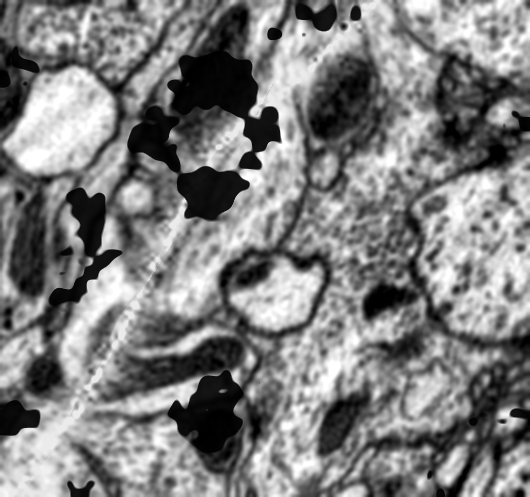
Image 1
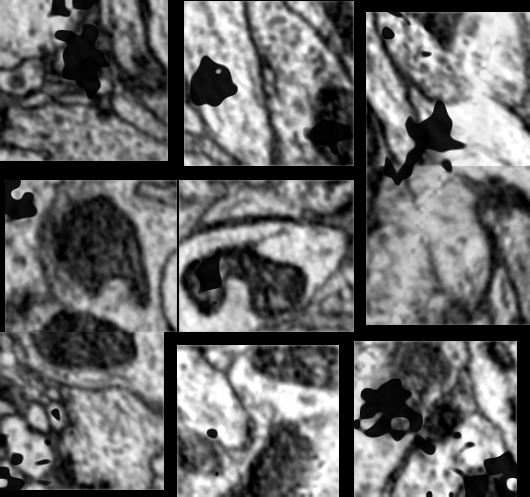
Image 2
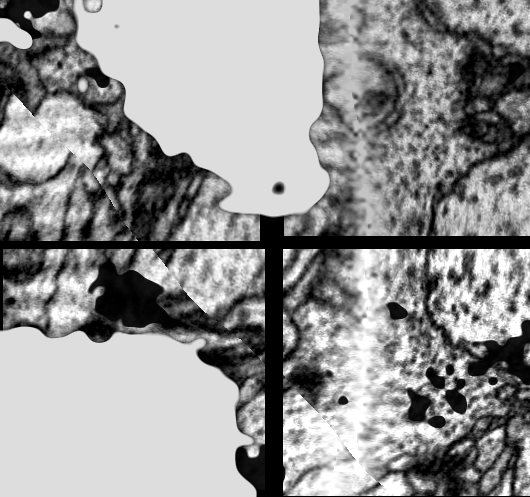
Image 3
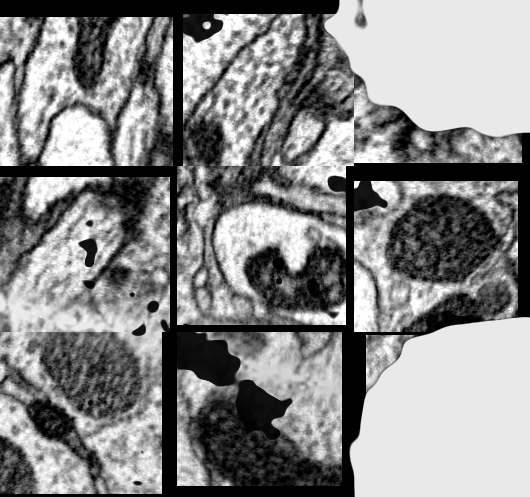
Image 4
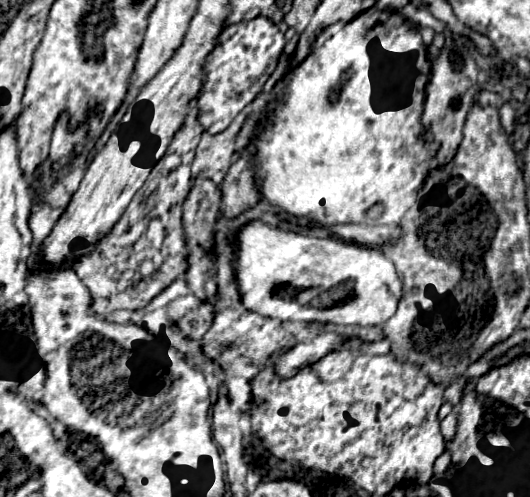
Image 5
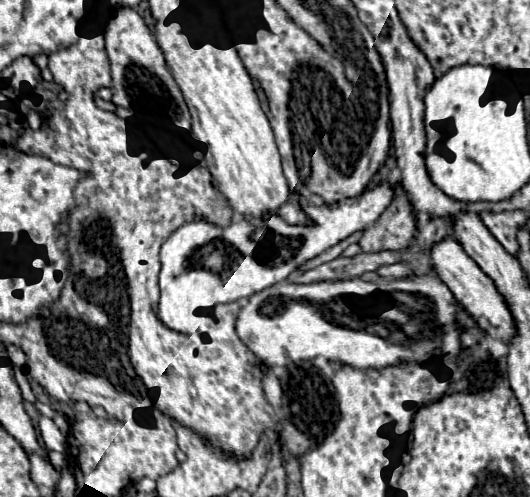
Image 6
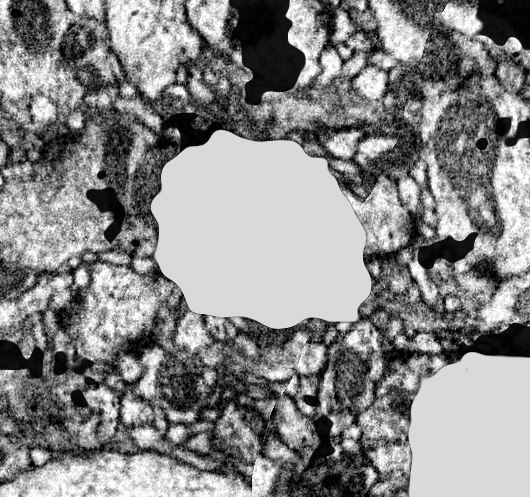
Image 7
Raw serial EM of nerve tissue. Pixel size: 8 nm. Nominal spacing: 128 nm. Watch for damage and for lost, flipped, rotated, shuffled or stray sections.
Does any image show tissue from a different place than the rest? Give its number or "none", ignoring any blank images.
7

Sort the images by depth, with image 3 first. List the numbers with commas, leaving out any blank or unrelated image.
3, 1, 6, 2, 4, 5

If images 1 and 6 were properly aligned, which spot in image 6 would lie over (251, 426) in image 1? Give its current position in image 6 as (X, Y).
(267, 385)

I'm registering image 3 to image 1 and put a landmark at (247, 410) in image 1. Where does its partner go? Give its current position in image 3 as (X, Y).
(252, 371)

